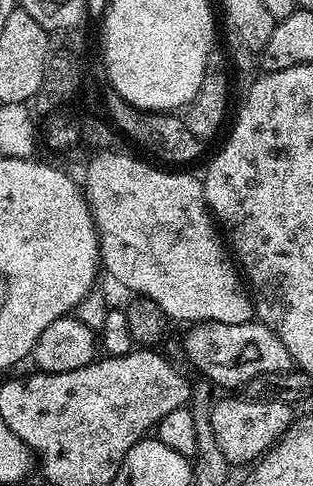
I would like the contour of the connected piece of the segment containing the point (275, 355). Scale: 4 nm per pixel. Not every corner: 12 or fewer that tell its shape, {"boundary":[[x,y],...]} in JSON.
{"boundary":[[259,320],[198,322],[184,354],[220,386],[287,374],[286,344]]}

